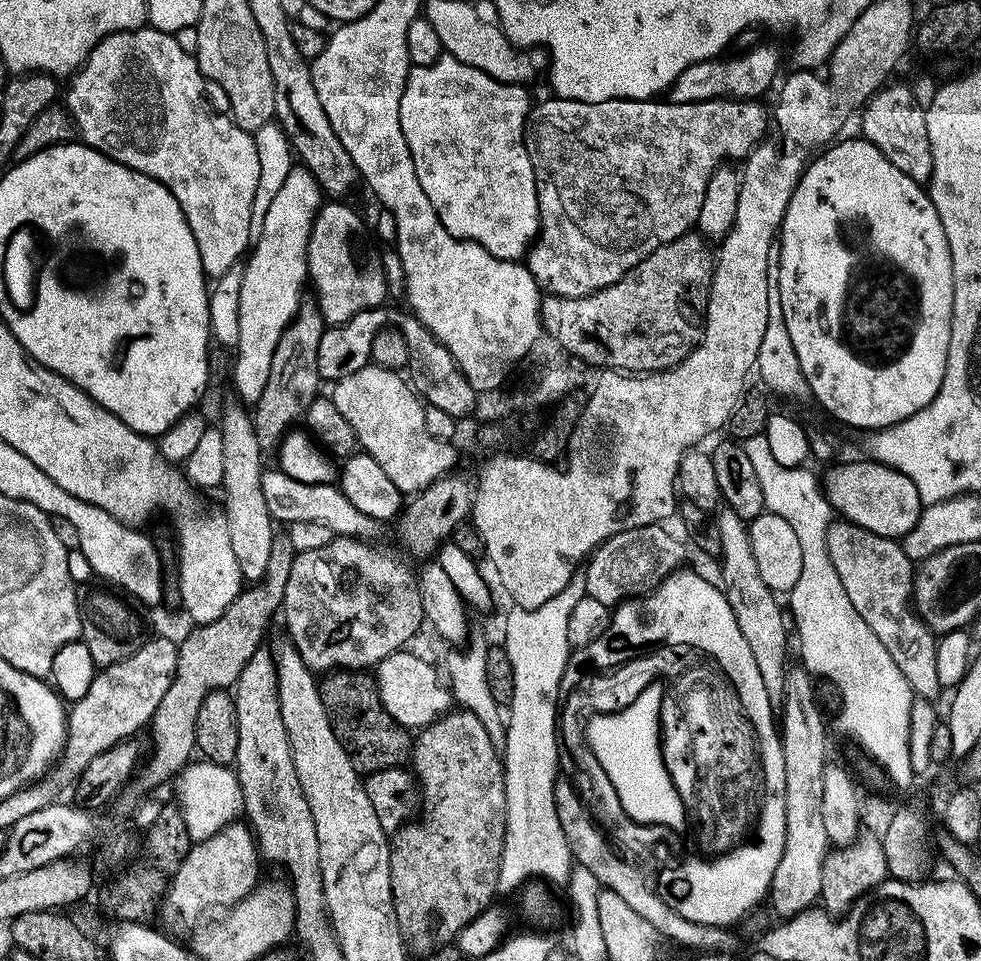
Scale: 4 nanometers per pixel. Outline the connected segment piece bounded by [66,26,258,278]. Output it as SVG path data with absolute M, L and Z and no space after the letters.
M151 26L115 32L102 38L102 42L94 46L84 64L71 77L66 107L79 139L89 148L154 178L174 193L181 191L180 168L176 165L180 156L176 153L176 143L180 136L196 140L204 132L204 200L184 198L180 200L180 205L194 234L194 242L198 242L204 275L215 278L237 267L241 263L240 255L250 248L250 210L254 206L254 190L258 190L256 137L234 123L231 115L219 116L216 112L208 112L204 116L204 96L200 92L192 92L192 80L188 77L199 77L200 67L196 64L195 55L189 49L187 52L176 40L179 39L173 33Z

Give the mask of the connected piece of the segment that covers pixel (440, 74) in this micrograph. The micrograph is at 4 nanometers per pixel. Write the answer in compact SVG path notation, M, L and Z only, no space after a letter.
M445 55L432 64L417 64L409 67L408 81L402 90L402 102L400 103L400 125L402 126L402 134L406 138L406 146L412 155L414 174L418 174L418 186L422 186L426 198L430 198L430 206L434 206L442 226L446 226L446 230L451 236L456 236L459 240L473 240L478 246L485 248L491 256L503 260L519 261L521 258L527 257L529 248L532 247L536 237L540 235L536 179L532 169L532 159L528 153L528 144L524 139L524 126L528 123L530 111L526 89L528 88L523 83L507 84L504 81L495 80L490 74L475 69L474 66L464 65L452 56Z

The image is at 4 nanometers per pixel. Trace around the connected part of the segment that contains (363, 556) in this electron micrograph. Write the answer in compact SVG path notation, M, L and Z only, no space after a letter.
M333 542L322 546L318 550L306 550L299 553L297 559L294 560L290 569L289 582L292 586L300 584L300 633L294 637L294 643L300 652L302 662L306 662L306 666L314 674L327 674L333 670L372 670L377 664L381 664L390 654L401 651L405 647L404 644L416 631L419 630L420 624L425 623L424 607L422 606L422 598L420 597L420 586L414 572L411 572L406 565L396 565L390 557L384 552L379 552L373 545L368 542L348 542L344 548L344 552L338 546L339 543Z

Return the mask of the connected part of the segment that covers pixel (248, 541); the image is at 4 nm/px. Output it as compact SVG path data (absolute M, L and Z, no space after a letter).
M239 403L236 404L226 405L218 421L224 448L222 515L230 530L230 547L234 549L234 558L238 558L241 577L248 582L259 582L266 574L266 566L269 565L271 540L274 535L274 521L266 506L266 498L262 494L266 456L255 437L255 427L249 409Z

